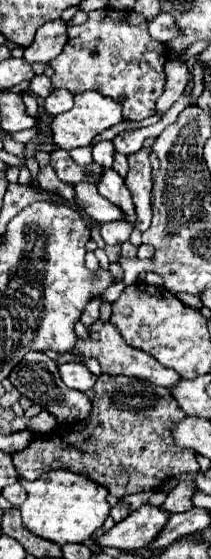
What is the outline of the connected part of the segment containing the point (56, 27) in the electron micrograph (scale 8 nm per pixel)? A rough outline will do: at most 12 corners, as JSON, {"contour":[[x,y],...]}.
{"contour":[[50,21],[24,49],[26,63],[50,63],[66,43],[66,23]]}

